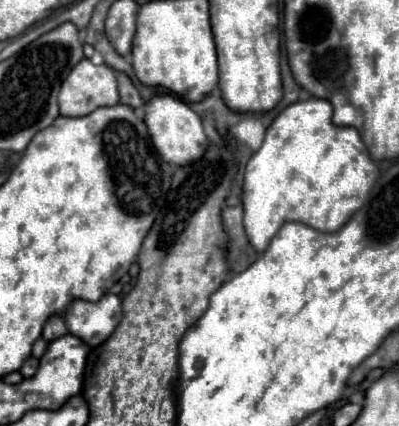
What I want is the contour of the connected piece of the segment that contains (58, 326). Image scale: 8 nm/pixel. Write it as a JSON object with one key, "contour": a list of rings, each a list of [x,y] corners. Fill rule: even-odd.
{"contour":[[[59,315],[51,317],[51,319],[45,323],[45,327],[43,327],[43,339],[45,339],[45,341],[53,341],[53,339],[65,335],[65,333],[67,333],[67,327],[65,327],[65,323],[63,323],[63,317],[59,317]]]}

